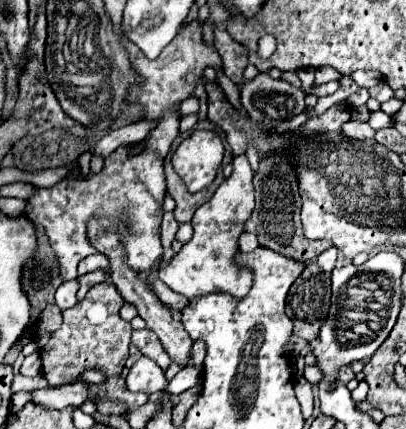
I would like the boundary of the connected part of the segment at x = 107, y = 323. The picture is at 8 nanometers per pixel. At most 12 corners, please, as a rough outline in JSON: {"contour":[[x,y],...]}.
{"contour":[[109,282],[63,310],[61,328],[39,350],[49,386],[95,368],[107,374],[91,396],[135,410],[147,394],[119,376],[131,324]]}

